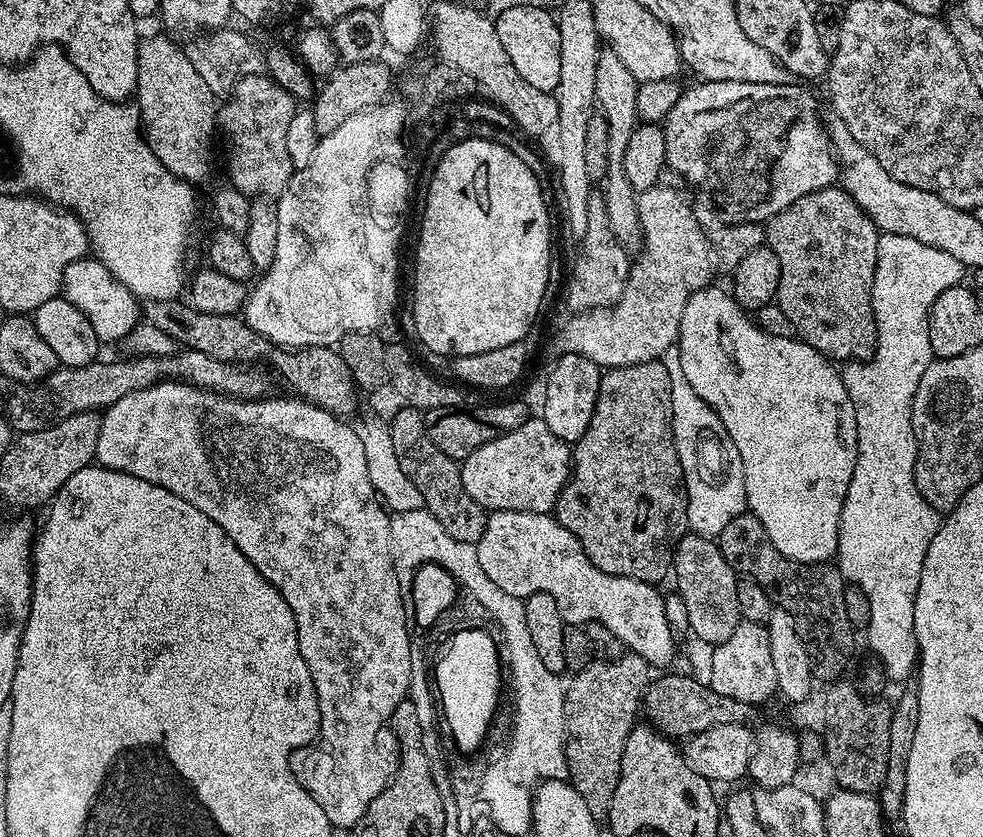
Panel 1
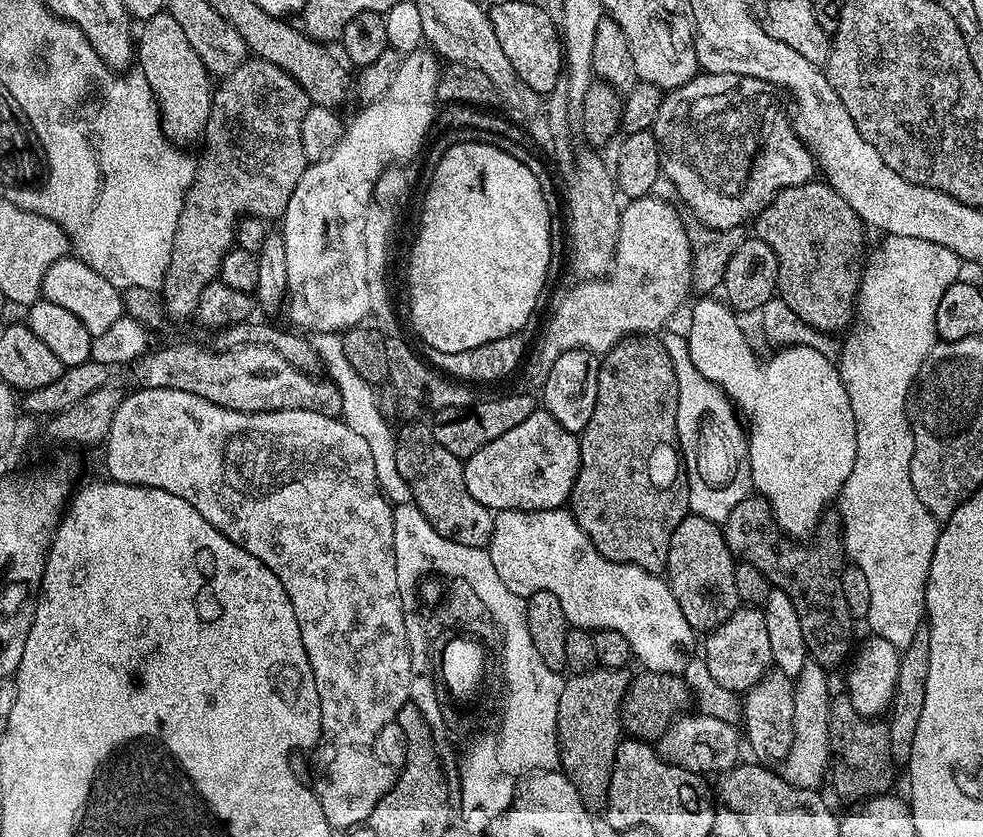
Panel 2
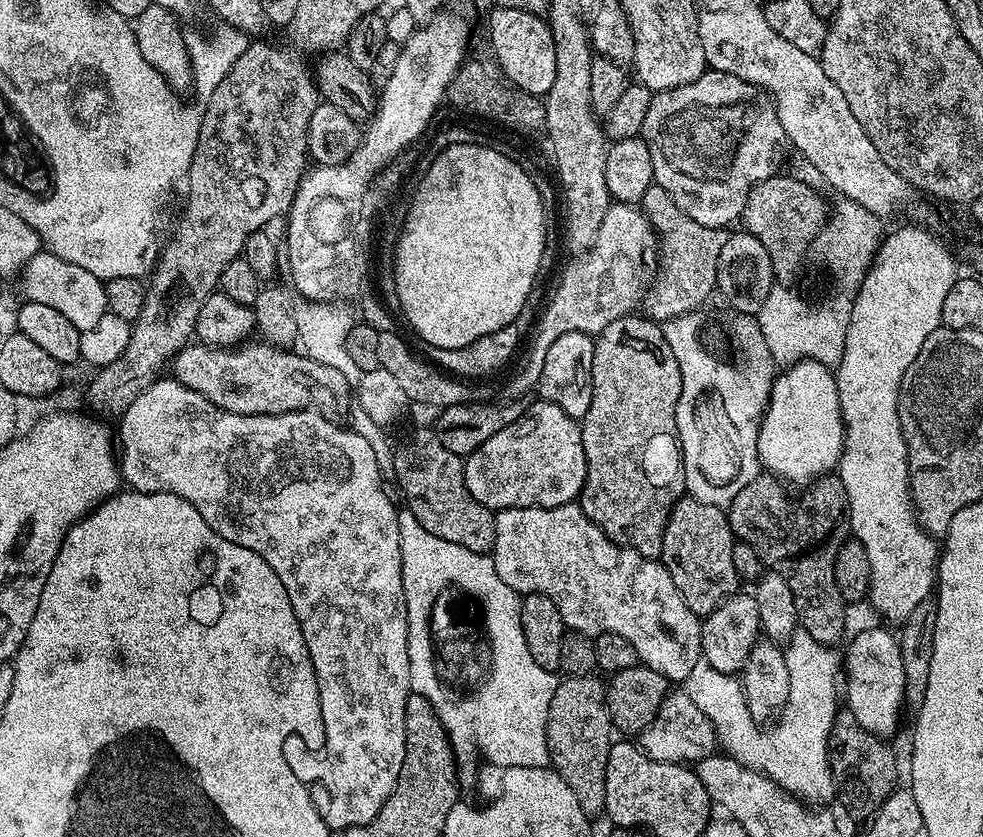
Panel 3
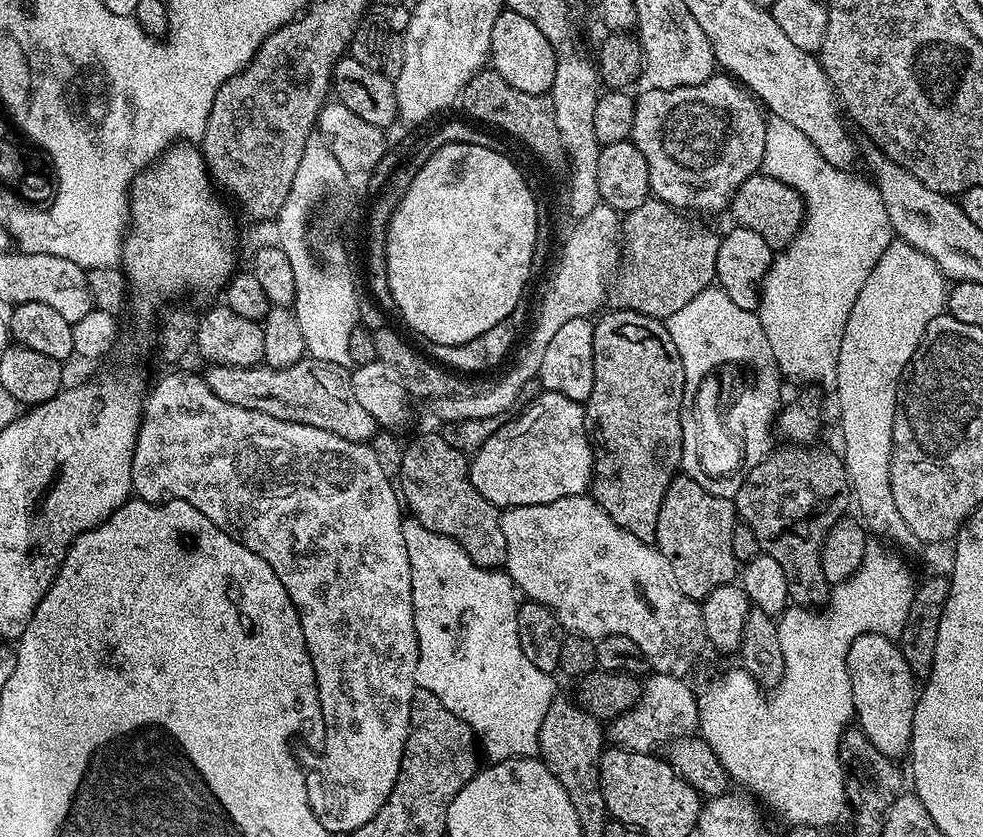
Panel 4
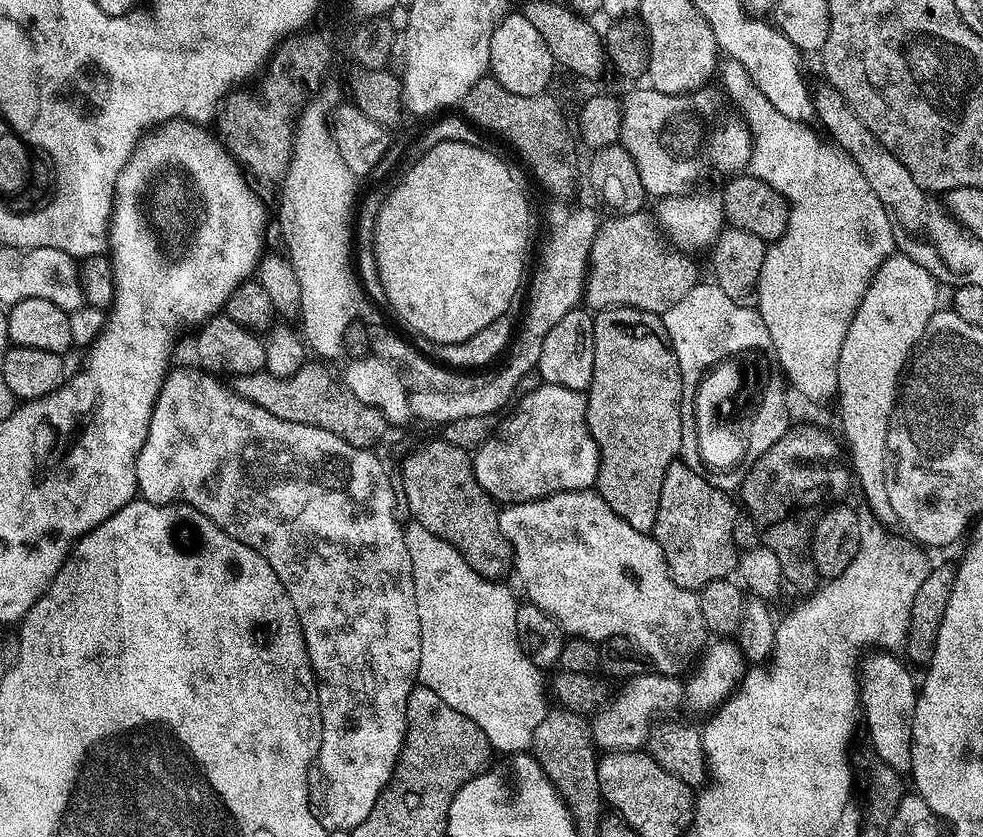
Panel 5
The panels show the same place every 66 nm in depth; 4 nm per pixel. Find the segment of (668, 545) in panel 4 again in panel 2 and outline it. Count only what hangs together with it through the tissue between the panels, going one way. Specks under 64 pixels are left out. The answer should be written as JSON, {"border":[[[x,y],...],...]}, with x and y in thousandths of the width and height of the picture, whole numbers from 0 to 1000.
{"border":[[[701,614],[694,624],[690,624],[690,631],[682,643],[678,692],[705,755],[723,755],[739,743],[739,738],[743,738],[749,726],[754,725],[747,695],[749,673],[744,657],[739,652],[736,630],[729,622]]]}

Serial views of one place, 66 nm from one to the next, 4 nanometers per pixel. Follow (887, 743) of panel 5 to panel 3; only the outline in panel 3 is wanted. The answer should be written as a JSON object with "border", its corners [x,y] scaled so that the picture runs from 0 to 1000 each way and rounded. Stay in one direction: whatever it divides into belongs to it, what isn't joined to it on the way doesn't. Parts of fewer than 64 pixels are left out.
{"border":[[[882,750],[864,766],[857,786],[861,810],[861,846],[877,870],[896,882],[905,882],[920,846],[921,802],[915,763],[908,755]]]}

